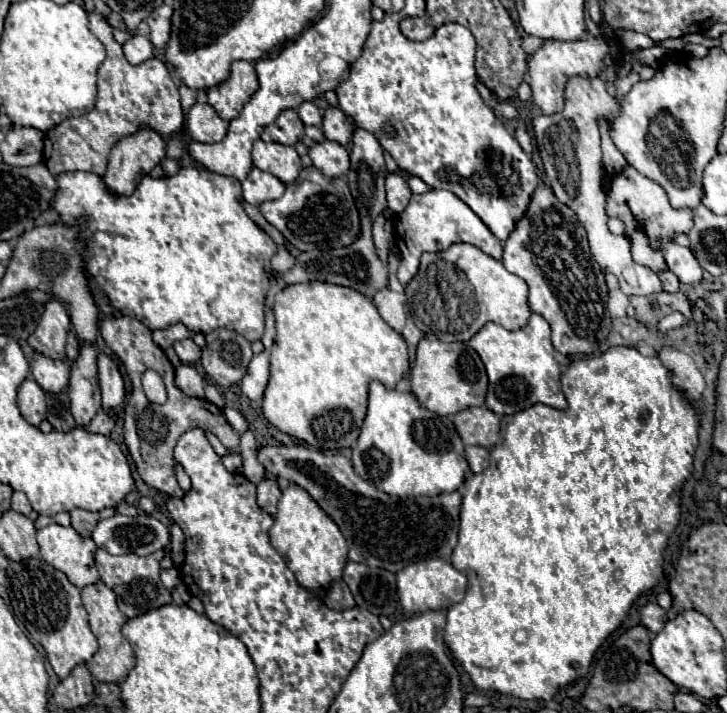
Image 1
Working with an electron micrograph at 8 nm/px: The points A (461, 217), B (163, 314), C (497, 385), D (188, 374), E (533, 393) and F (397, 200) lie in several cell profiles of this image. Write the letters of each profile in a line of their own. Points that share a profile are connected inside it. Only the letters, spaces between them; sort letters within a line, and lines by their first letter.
A
B
C E
D
F

